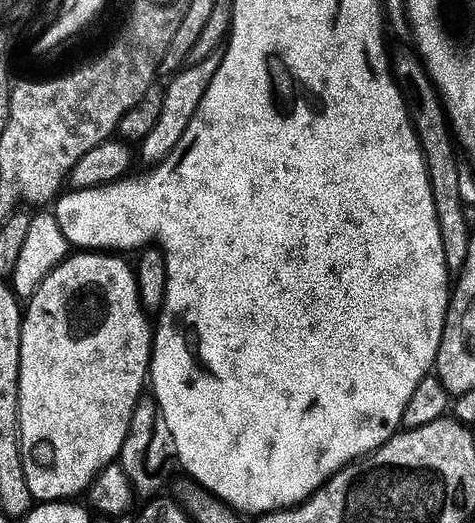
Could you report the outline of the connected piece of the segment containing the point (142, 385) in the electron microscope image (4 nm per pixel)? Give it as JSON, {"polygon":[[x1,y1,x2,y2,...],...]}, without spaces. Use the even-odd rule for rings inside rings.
{"polygon":[[76,252,60,263,47,279,36,290,32,298,27,299,24,327,22,328,22,344,20,345,20,440,18,457,23,462,26,484,30,488,33,499,37,503,66,502,76,500,85,492,91,490,93,482,108,466,119,459,122,444,126,444,126,436,130,432,132,417,140,402,146,387,150,382,152,368,152,340,154,337,154,322,149,311,145,309,140,298,139,280,133,263,128,263,124,256,112,252],[80,294,76,306,88,319,84,322,84,338,72,331,72,318,68,315,68,305]]}

